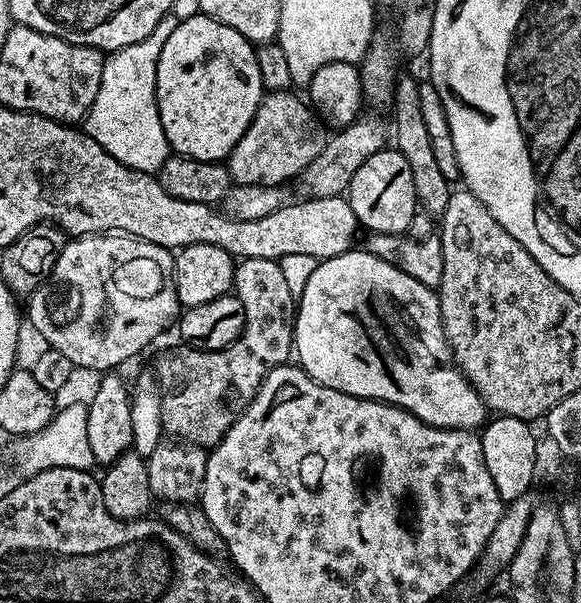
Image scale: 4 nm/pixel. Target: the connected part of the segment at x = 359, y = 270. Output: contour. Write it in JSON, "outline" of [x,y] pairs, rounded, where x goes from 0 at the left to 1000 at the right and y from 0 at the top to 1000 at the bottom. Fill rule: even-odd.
{"outline":[[[609,411],[575,428],[547,433],[542,451],[535,451],[535,464],[528,464],[528,478],[522,478],[522,484],[508,501],[504,579],[509,599],[530,627],[556,637],[563,643],[577,643],[577,650],[597,650],[597,657],[637,660],[647,667],[670,667],[676,673],[707,683],[738,706],[754,706],[771,713],[812,715],[833,708],[838,698],[835,665],[821,655],[818,643],[793,622],[792,610],[780,599],[780,585],[773,582],[773,567],[766,562],[766,552],[762,551],[757,493],[740,476],[721,471],[721,464],[714,464],[714,458],[701,458],[701,451],[688,448],[668,426],[663,428],[654,428],[649,421],[633,421],[632,416],[620,415],[620,411]]]}

